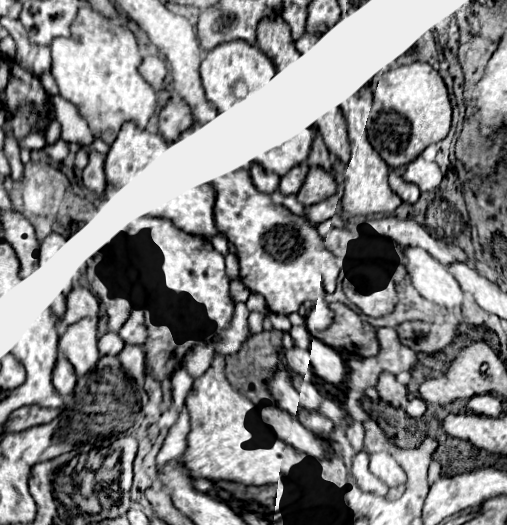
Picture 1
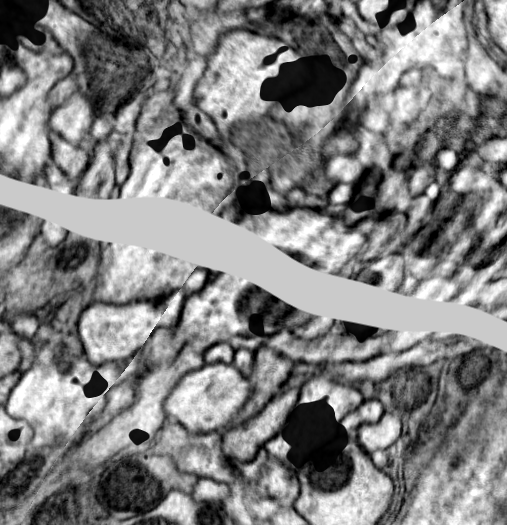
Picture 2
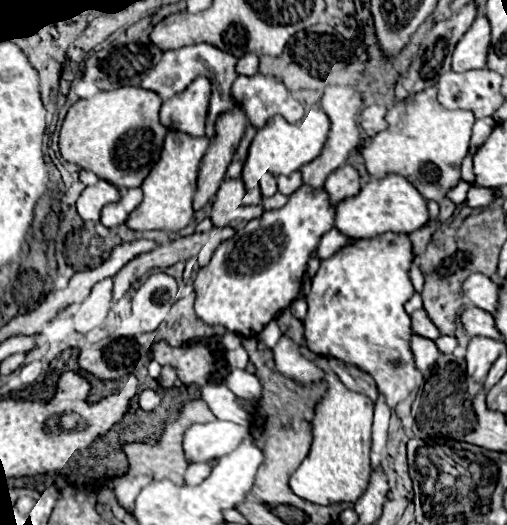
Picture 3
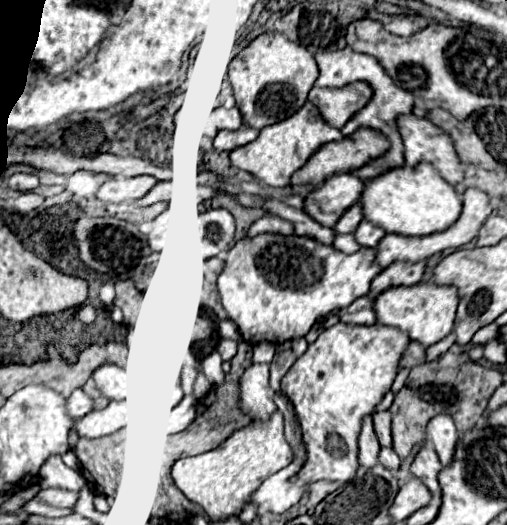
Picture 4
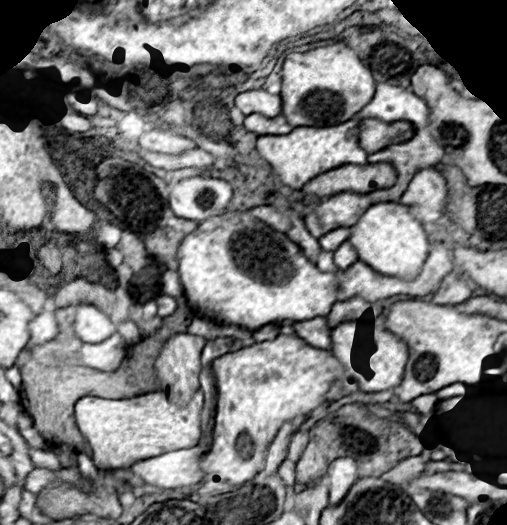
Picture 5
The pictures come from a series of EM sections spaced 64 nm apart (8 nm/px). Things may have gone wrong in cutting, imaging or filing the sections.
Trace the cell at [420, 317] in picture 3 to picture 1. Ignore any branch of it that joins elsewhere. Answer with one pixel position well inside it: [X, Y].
[132, 331]

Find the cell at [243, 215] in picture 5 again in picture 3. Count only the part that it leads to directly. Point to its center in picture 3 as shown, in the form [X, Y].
[252, 274]

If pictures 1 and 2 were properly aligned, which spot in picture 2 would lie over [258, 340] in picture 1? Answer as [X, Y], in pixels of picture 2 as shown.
[289, 170]

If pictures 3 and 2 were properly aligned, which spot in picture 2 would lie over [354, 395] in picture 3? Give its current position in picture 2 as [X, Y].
[208, 112]

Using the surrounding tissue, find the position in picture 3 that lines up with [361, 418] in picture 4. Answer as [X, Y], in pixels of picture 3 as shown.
[400, 323]

